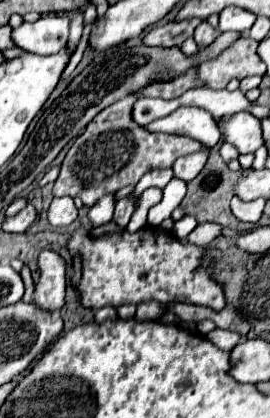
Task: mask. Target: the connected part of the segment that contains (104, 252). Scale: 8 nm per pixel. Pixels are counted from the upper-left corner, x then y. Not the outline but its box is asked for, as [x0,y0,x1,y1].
[68,227,224,311]

